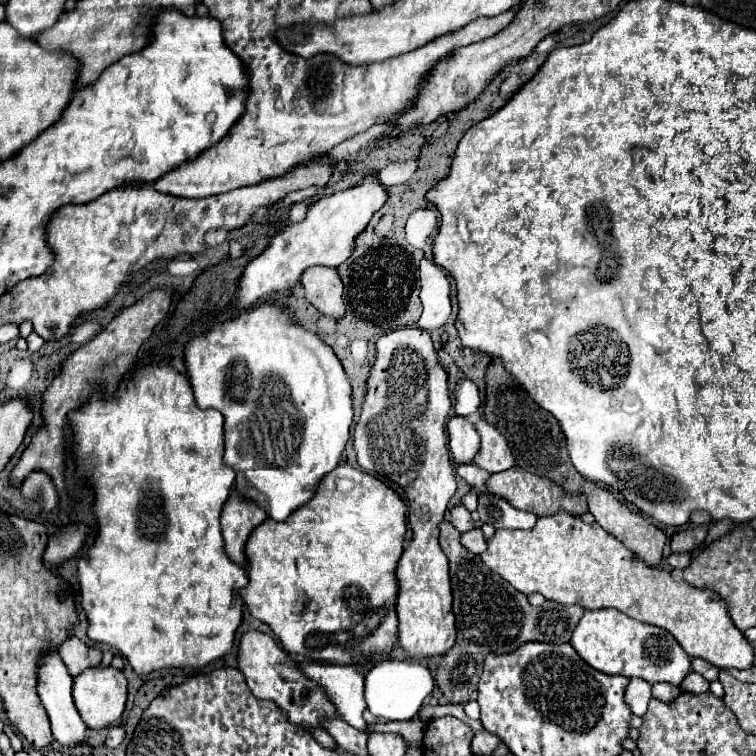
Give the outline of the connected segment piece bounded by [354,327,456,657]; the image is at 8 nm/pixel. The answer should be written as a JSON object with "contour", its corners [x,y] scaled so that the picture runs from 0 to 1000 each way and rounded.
{"contour":[[[540,433],[505,443],[497,451],[497,470],[487,499],[484,530],[479,536],[476,557],[468,567],[468,594],[474,599],[474,615],[481,623],[489,623],[489,615],[495,615],[495,623],[503,628],[513,628],[519,636],[524,636],[534,647],[540,660],[540,692],[545,700],[545,716],[534,726],[524,750],[524,766],[529,779],[524,792],[524,808],[529,821],[526,848],[542,869],[582,869],[603,848],[593,739],[579,718],[579,697],[587,689],[587,679],[603,649],[603,628],[595,615],[595,597],[590,591],[590,552],[595,541],[598,528],[593,522],[593,496],[579,483],[569,440],[553,433]]]}

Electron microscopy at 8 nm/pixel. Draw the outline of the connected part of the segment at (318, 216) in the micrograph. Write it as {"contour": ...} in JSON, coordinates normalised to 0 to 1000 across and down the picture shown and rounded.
{"contour":[[[497,229],[484,231],[474,245],[463,250],[442,253],[439,258],[423,261],[407,274],[402,292],[386,295],[376,306],[370,306],[352,327],[352,332],[331,345],[331,351],[323,356],[315,382],[315,406],[325,409],[354,390],[368,388],[370,382],[392,380],[397,364],[413,351],[447,353],[450,348],[455,348],[468,332],[471,313],[484,303],[492,284],[511,266],[513,253],[505,247]]]}

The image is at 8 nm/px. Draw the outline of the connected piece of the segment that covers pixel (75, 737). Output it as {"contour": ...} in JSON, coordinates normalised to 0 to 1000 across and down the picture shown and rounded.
{"contour":[[[66,858],[50,877],[50,922],[63,943],[63,951],[69,956],[69,972],[74,980],[85,983],[85,985],[106,985],[111,980],[111,970],[114,970],[114,959],[106,948],[106,943],[101,940],[98,925],[95,925],[95,896],[77,864],[77,858]]]}

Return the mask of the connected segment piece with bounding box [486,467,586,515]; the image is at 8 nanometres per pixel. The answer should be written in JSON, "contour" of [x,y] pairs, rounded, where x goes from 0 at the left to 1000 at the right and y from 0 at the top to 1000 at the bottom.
{"contour":[[[688,618],[680,620],[669,620],[667,626],[651,626],[651,631],[646,631],[643,636],[643,647],[653,655],[669,657],[680,671],[690,673],[690,676],[701,676],[706,681],[722,681],[722,679],[735,679],[738,673],[749,673],[759,681],[770,681],[775,676],[775,660],[770,655],[757,655],[751,649],[746,649],[741,642],[735,642],[733,636],[722,634],[722,631],[712,631],[704,628]]]}

